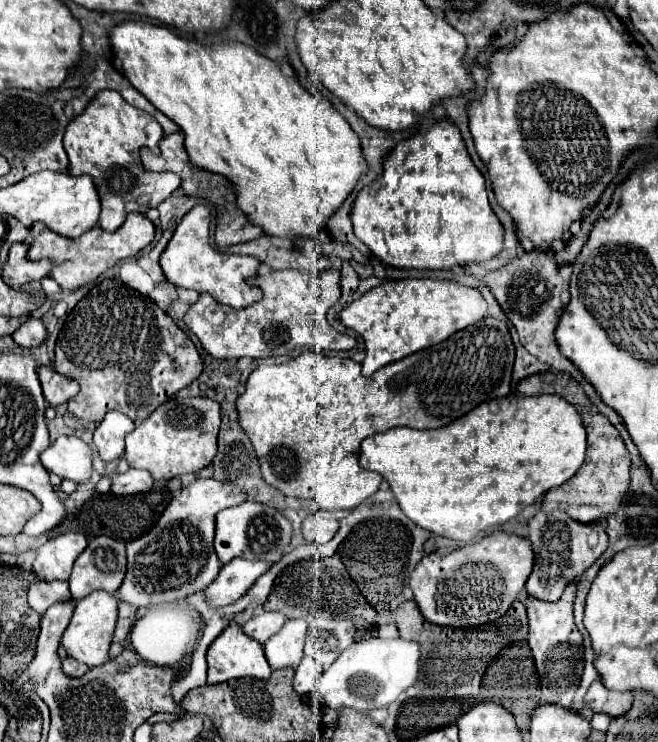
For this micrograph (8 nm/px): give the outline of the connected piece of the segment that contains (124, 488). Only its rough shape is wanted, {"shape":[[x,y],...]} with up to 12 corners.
{"shape":[[143,469],[113,471],[113,495],[145,493],[153,477]]}

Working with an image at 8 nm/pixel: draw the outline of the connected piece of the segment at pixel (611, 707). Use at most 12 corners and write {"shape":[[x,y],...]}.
{"shape":[[595,681],[585,703],[595,713],[621,717],[631,709],[631,693],[609,691]]}

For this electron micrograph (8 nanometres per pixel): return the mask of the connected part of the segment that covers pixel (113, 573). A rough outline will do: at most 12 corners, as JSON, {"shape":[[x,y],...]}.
{"shape":[[95,537],[77,557],[71,597],[115,593],[125,575],[125,545]]}

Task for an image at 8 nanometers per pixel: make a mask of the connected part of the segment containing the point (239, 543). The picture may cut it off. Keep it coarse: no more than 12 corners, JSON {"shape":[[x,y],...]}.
{"shape":[[245,501],[217,513],[215,551],[279,561],[291,523]]}

